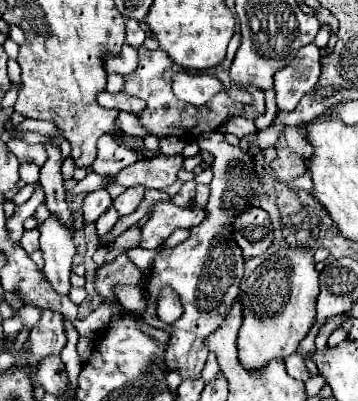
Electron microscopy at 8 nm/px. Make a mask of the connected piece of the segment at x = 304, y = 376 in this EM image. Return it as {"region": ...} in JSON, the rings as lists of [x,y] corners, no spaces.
{"region":[[[300,354],[288,356],[288,360],[284,360],[284,364],[286,364],[286,370],[292,378],[298,378],[302,382],[306,382],[310,378],[310,372],[308,372],[308,368],[304,364],[304,358]]]}

